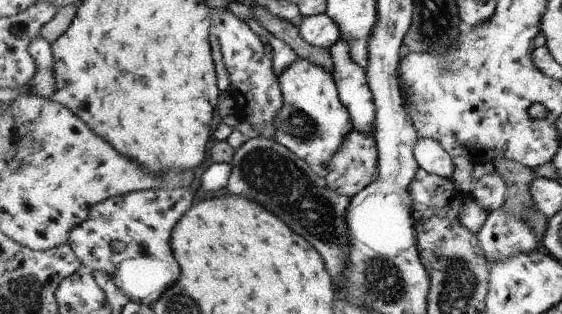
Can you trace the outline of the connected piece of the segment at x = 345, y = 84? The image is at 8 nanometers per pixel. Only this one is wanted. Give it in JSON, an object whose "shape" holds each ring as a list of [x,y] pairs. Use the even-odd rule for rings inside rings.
{"shape":[[[342,37],[329,48],[329,54],[333,60],[331,73],[339,88],[340,101],[348,108],[355,129],[372,134],[376,112],[366,70],[351,60],[349,44]]]}

